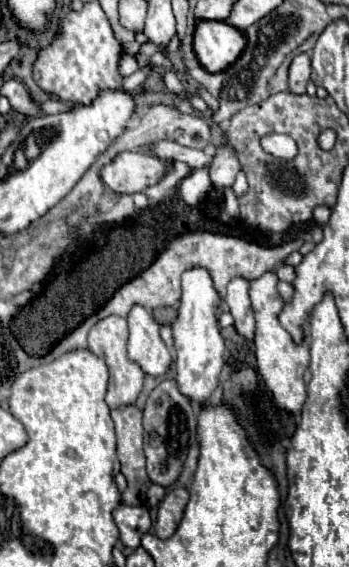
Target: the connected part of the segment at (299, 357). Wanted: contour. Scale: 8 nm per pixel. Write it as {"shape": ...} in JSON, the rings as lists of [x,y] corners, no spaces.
{"shape":[[[266,272],[262,278],[254,280],[250,284],[250,300],[252,300],[252,310],[256,318],[256,336],[254,336],[254,348],[256,348],[256,370],[272,394],[276,406],[286,412],[286,414],[300,414],[302,406],[306,402],[306,386],[302,380],[304,370],[308,368],[308,342],[304,340],[302,344],[294,344],[292,336],[278,324],[278,312],[282,310],[284,300],[278,296],[276,290],[276,274]]]}

